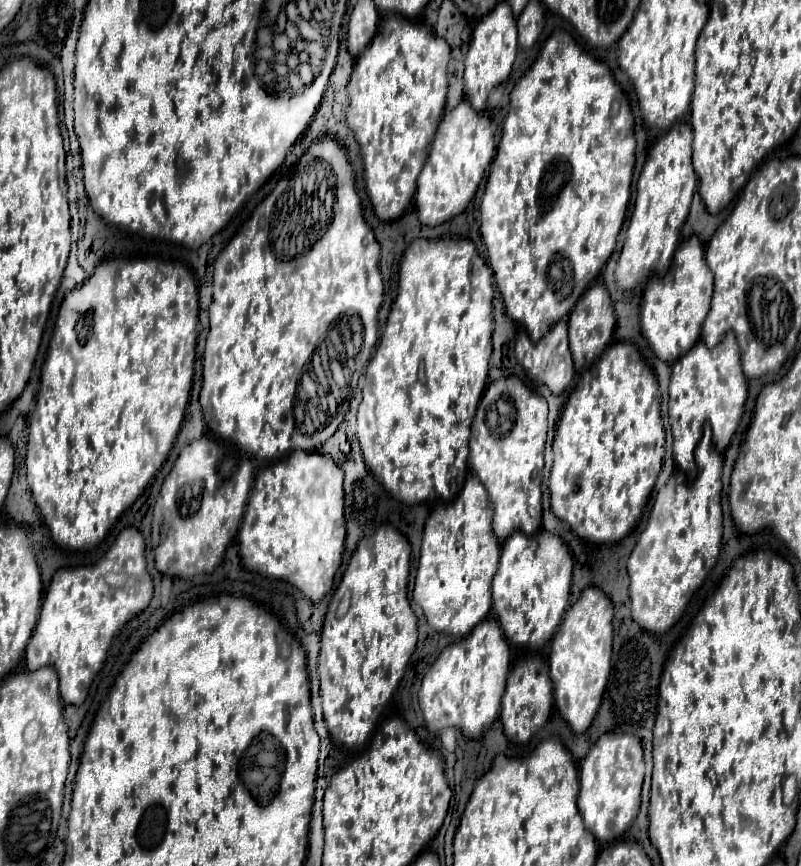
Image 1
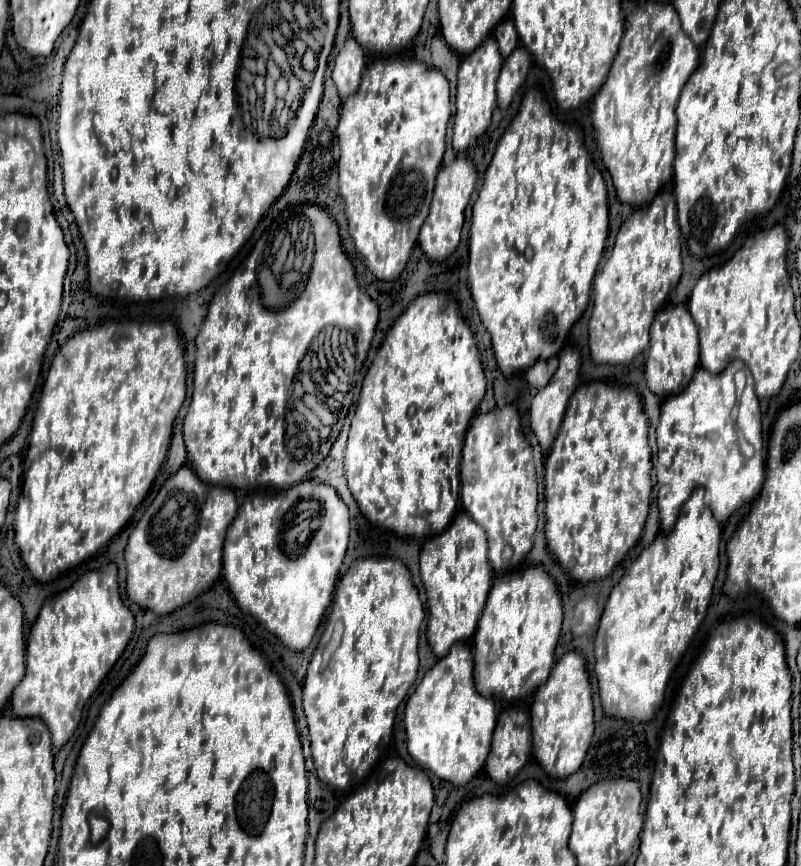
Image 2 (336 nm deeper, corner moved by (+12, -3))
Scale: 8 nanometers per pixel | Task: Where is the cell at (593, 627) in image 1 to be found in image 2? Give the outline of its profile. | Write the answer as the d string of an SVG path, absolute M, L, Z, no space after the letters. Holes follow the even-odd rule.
M564 654L552 668L548 680L536 690L530 708L532 714L532 740L534 756L538 764L552 778L566 778L574 774L584 762L586 750L594 734L594 712L592 712L592 690L582 654Z

